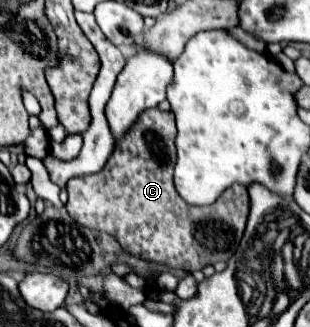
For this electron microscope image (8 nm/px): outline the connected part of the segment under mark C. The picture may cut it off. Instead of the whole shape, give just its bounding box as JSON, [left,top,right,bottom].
[65,107,249,273]

